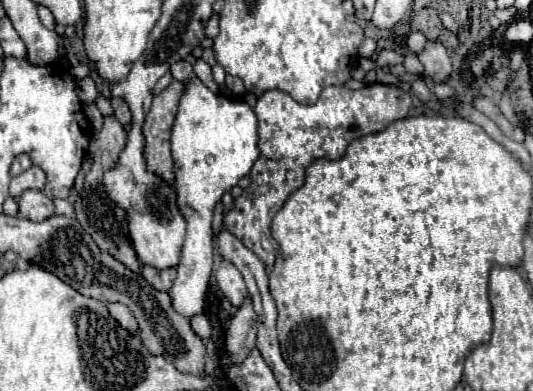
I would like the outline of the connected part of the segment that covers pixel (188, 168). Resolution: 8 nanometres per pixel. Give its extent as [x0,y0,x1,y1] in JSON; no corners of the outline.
[169,61,259,319]

